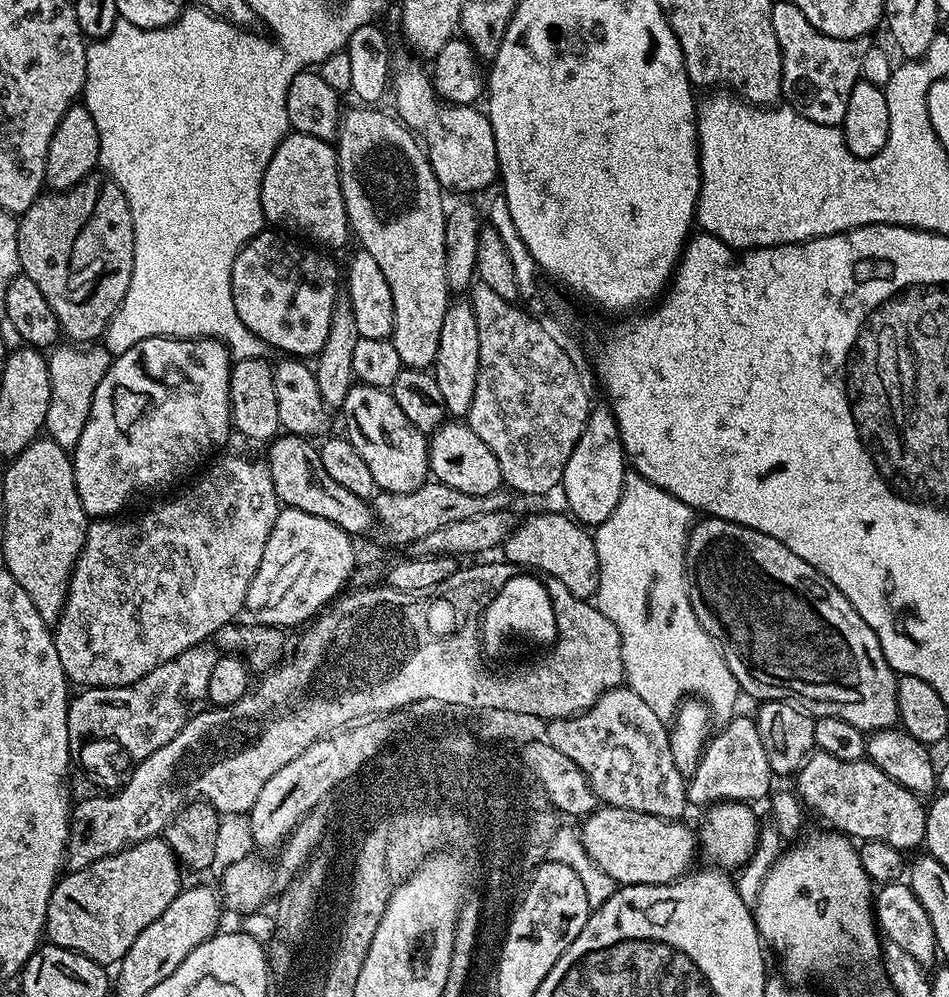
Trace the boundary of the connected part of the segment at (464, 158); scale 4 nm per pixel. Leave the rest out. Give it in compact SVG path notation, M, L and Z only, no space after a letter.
M404 64L395 69L394 84L404 92L408 107L407 127L422 141L428 161L441 189L451 192L480 192L497 183L500 174L494 130L487 115L470 104L443 104L438 99L431 75L416 64Z

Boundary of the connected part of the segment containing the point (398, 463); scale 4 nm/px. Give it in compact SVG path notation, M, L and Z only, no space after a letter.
M353 383L350 394L346 394L342 415L346 439L354 446L354 450L358 450L358 454L362 454L370 474L374 474L379 491L410 494L429 483L429 437L418 431L406 414L402 414L389 389Z

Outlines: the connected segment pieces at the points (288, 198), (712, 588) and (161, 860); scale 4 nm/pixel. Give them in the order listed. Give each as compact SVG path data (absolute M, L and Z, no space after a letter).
M301 132L285 136L278 150L274 150L274 158L270 166L266 166L266 174L262 178L262 210L265 221L277 229L289 228L292 232L301 232L305 241L325 249L342 247L350 240L350 229L340 189L340 167L336 165L335 147L327 140L319 140Z
M710 516L693 523L691 532L688 533L688 549L684 564L688 567L688 597L694 606L694 614L713 640L720 645L720 652L726 658L726 666L730 666L730 674L740 683L740 691L745 697L753 696L756 702L765 700L791 700L797 705L806 706L813 717L833 716L842 718L842 722L850 722L850 726L858 726L865 734L880 732L883 728L891 728L899 721L898 698L896 697L897 673L893 672L886 662L886 654L882 654L882 646L866 626L862 614L854 610L854 606L832 585L821 572L816 572L810 562L802 562L794 550L782 546L778 538L770 538L770 534L762 534L758 530L750 530L746 526L738 526L729 520L717 516Z
M162 838L143 840L57 880L44 919L47 939L105 966L116 966L134 938L178 898L182 865Z

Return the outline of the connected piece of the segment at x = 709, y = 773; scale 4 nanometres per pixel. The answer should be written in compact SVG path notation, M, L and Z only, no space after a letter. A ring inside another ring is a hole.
M737 714L723 725L724 730L707 743L698 762L697 769L687 781L687 797L689 805L704 804L711 806L722 804L725 800L739 800L741 802L757 802L773 791L774 773L770 766L770 758L766 758L766 746L762 742L762 734L758 734L758 726L751 715Z

